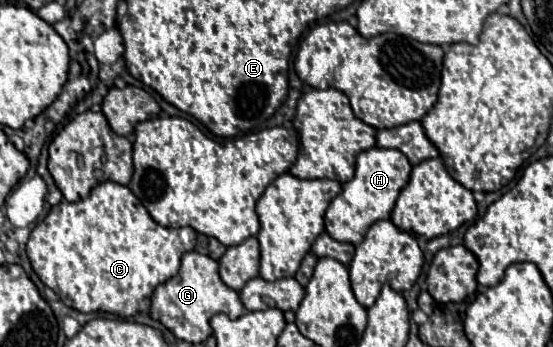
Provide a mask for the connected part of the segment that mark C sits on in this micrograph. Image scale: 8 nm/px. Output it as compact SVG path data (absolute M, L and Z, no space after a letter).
M100 182L88 198L52 206L48 216L36 224L26 244L26 254L38 278L52 288L60 300L78 312L110 312L120 318L130 318L136 312L150 308L152 290L172 278L180 268L184 252L194 250L196 232L192 228L164 228L156 224L142 202L122 184Z

